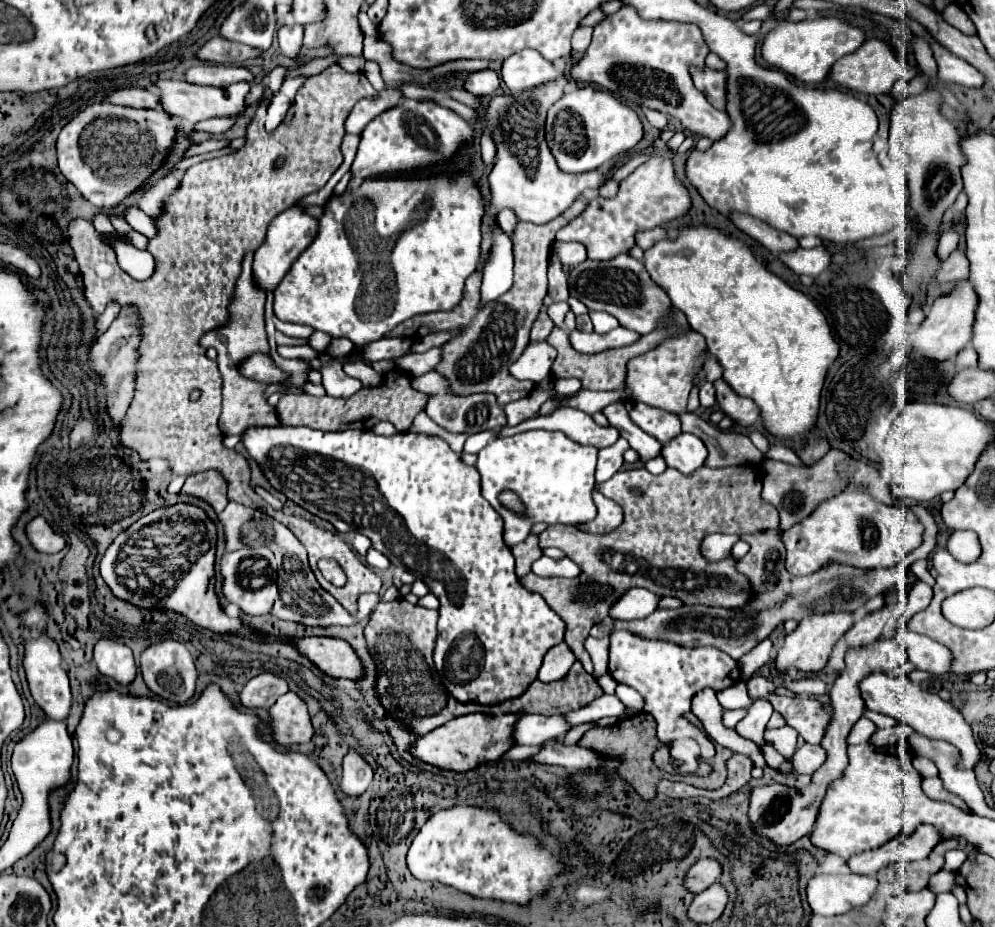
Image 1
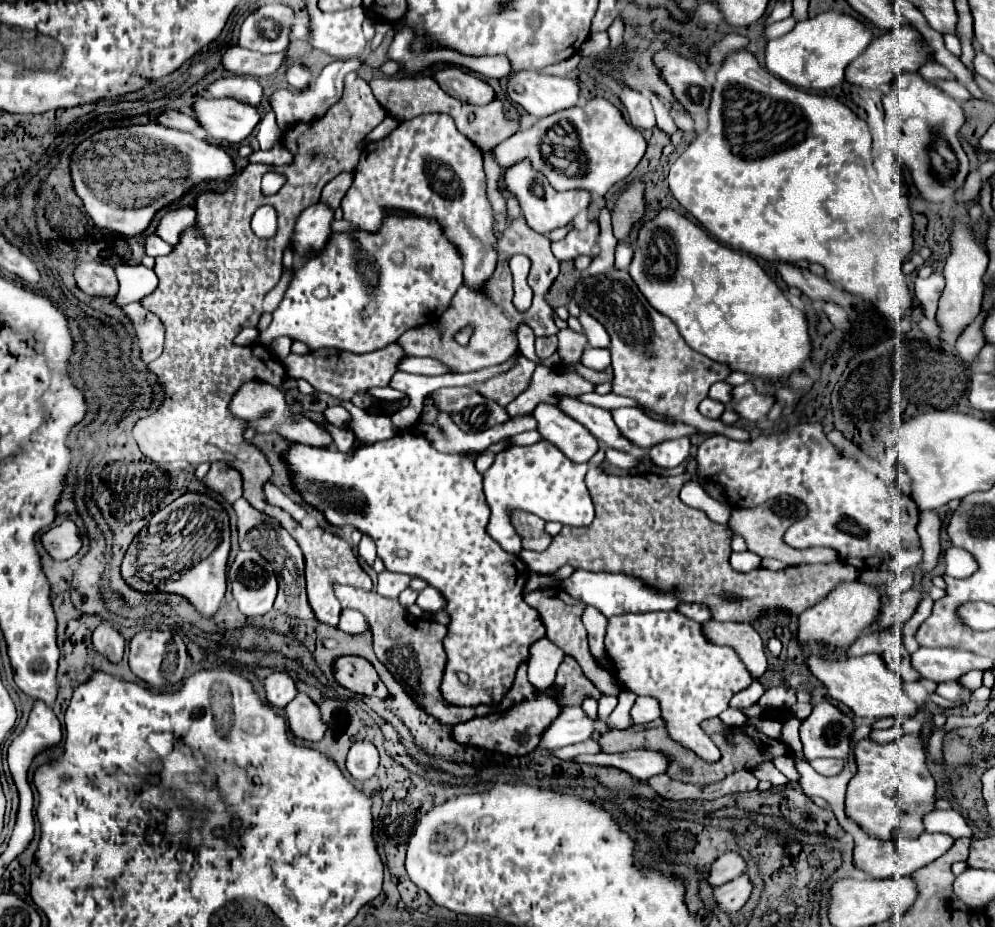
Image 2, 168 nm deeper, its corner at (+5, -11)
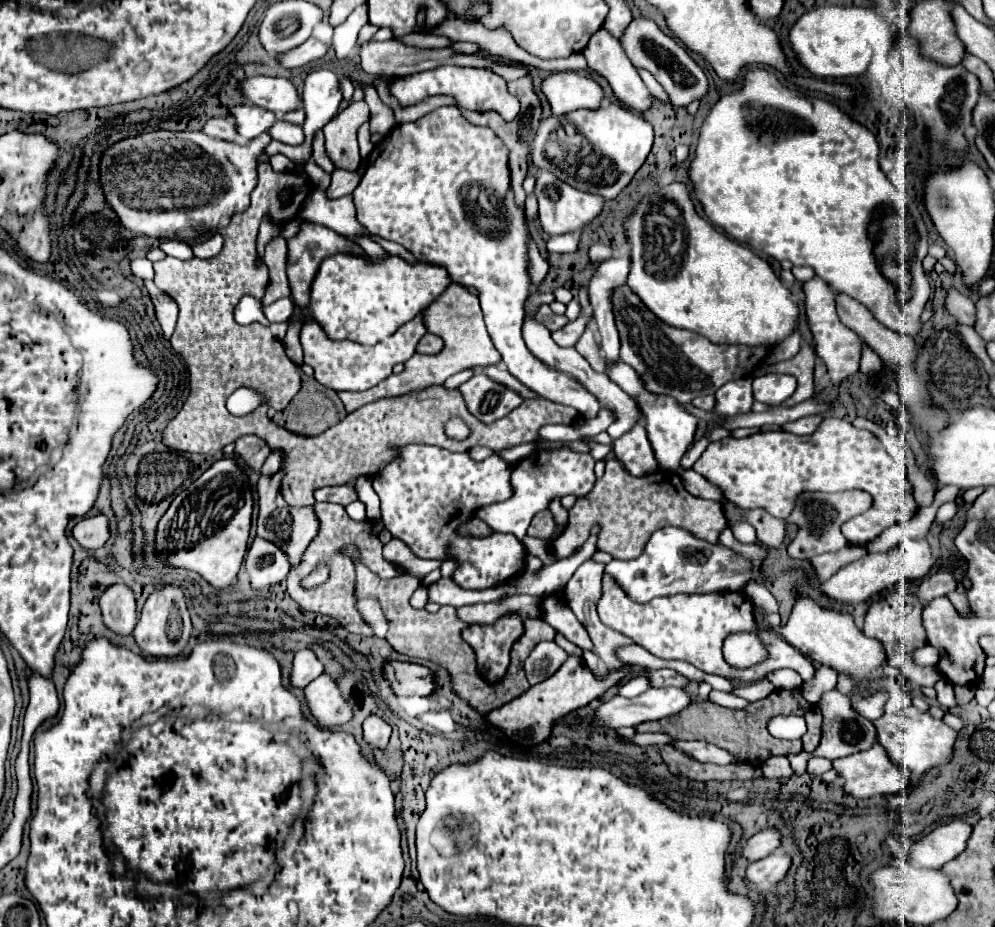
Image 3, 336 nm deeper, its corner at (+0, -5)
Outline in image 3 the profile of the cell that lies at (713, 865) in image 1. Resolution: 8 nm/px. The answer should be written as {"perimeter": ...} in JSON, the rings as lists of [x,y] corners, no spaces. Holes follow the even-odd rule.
{"perimeter":[[[766,828],[766,830],[754,834],[754,836],[746,842],[746,846],[744,846],[744,856],[746,856],[750,862],[760,860],[760,858],[772,854],[772,852],[780,846],[780,840],[782,840],[782,836],[780,836],[780,832],[778,832],[776,828]]]}

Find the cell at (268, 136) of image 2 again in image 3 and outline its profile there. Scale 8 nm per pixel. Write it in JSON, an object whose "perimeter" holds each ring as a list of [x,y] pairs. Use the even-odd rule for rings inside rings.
{"perimeter":[[[282,154],[272,156],[272,158],[270,158],[270,164],[272,164],[272,168],[274,168],[276,172],[292,172],[292,170],[294,170],[294,164],[292,164],[286,156],[282,156]]]}

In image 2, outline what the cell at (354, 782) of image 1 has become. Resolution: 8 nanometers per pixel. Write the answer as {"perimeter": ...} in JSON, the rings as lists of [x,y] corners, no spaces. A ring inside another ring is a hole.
{"perimeter":[[[361,740],[357,744],[351,746],[349,754],[347,754],[347,770],[355,780],[369,780],[371,776],[375,776],[377,766],[379,766],[379,752],[377,748],[369,742],[369,740]]]}

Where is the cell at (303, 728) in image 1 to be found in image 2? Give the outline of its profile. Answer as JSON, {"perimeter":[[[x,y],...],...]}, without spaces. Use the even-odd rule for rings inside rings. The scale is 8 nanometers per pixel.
{"perimeter":[[[297,694],[287,706],[287,724],[295,738],[307,740],[307,742],[319,742],[327,730],[327,726],[321,722],[319,708],[307,694]]]}

